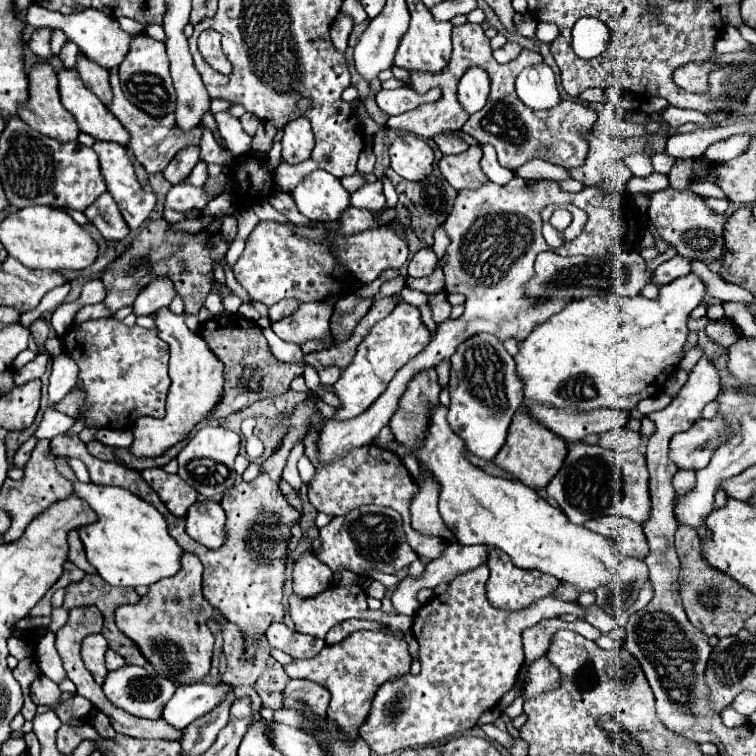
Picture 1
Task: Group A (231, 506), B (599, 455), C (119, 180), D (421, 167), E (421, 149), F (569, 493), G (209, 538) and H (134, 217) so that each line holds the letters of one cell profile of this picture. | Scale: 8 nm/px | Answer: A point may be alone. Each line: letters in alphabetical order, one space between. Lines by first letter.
A
B F
C H
D E
G

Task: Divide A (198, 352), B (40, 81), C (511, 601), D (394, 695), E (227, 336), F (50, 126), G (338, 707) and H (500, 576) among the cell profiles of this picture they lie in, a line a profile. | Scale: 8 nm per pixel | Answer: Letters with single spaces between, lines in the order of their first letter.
A
B F
C H
D
E
G

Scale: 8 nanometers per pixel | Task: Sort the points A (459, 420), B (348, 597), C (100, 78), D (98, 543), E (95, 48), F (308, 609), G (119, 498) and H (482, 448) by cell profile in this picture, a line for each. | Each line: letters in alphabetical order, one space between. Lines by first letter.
A H
B F
C
D G
E

